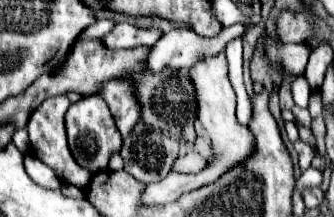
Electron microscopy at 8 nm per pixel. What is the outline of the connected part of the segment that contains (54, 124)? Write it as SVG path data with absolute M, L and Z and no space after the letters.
M63 94L63 96L55 96L55 98L49 98L47 102L43 102L29 118L29 124L27 124L27 130L29 130L29 138L31 138L31 152L43 162L47 164L55 174L57 178L63 182L63 184L71 184L71 186L77 186L79 190L85 190L93 178L93 174L89 170L83 170L71 156L69 152L69 146L67 146L67 138L65 138L65 124L63 124L63 116L69 108L69 98Z

